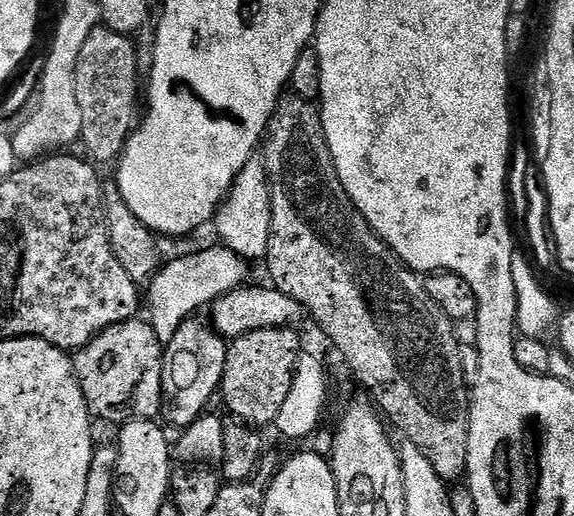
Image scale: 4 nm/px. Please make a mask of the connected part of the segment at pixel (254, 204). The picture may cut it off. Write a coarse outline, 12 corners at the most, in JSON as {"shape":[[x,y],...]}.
{"shape":[[247,162],[217,209],[220,244],[250,263],[269,249],[271,199]]}

